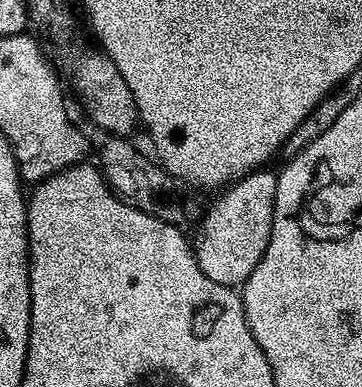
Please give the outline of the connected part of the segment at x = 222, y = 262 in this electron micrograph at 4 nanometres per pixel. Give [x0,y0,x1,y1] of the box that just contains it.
[195,170,277,288]

